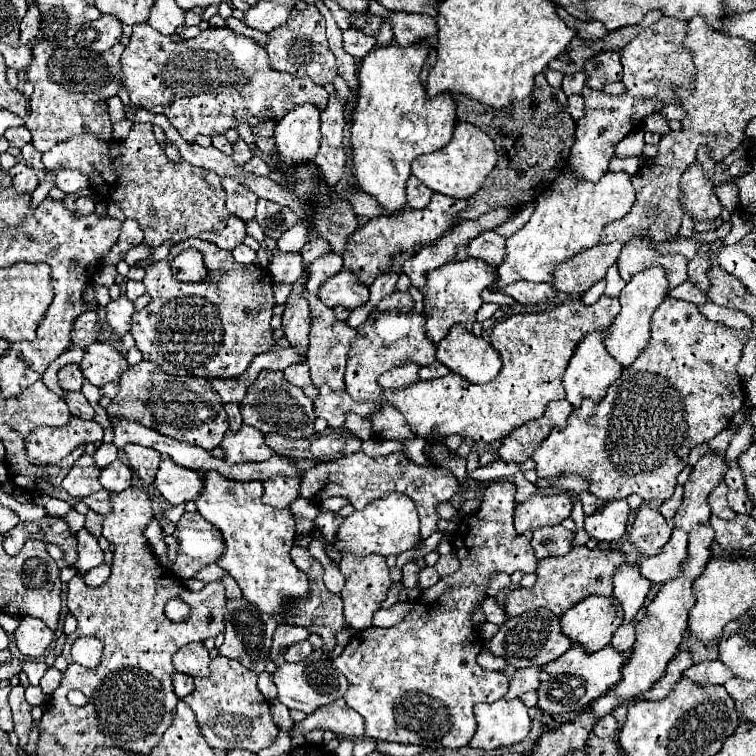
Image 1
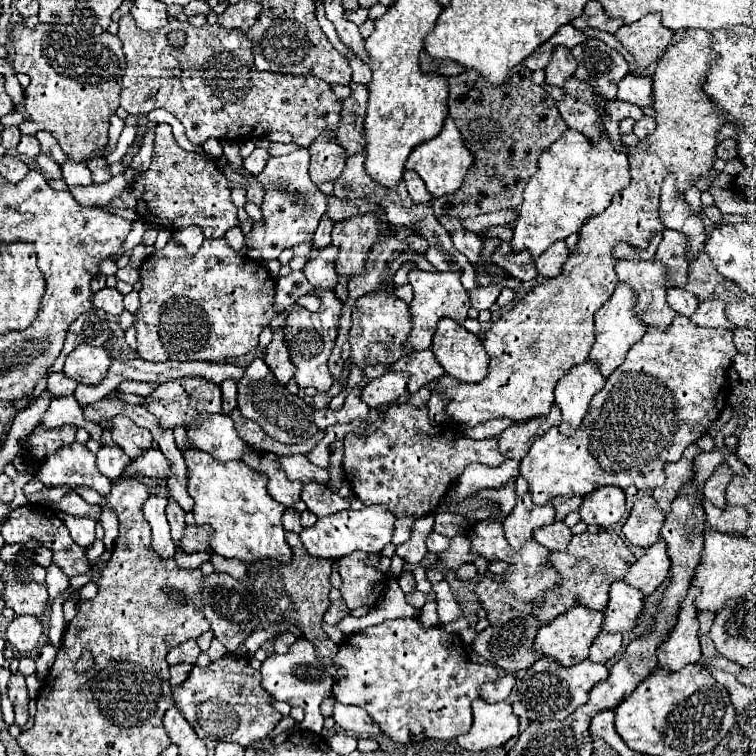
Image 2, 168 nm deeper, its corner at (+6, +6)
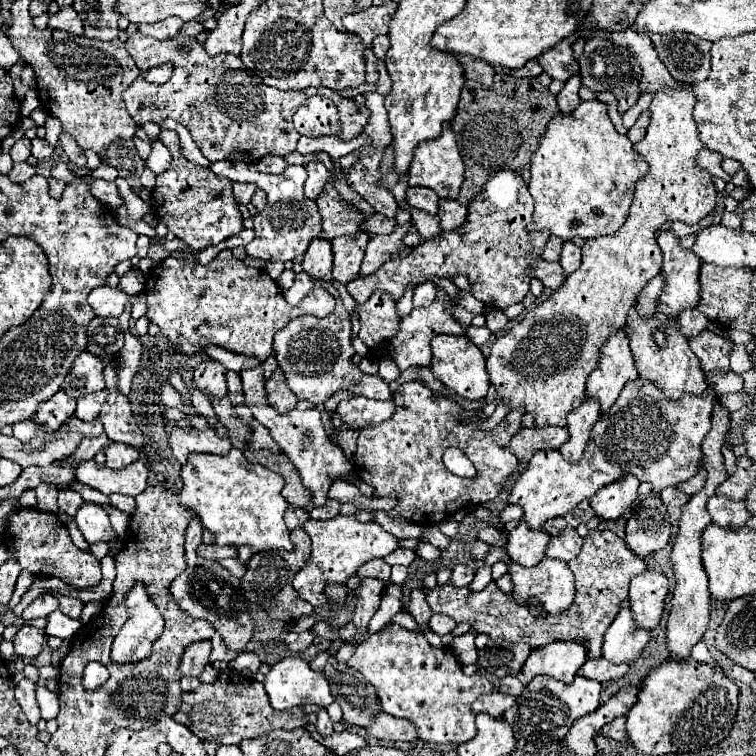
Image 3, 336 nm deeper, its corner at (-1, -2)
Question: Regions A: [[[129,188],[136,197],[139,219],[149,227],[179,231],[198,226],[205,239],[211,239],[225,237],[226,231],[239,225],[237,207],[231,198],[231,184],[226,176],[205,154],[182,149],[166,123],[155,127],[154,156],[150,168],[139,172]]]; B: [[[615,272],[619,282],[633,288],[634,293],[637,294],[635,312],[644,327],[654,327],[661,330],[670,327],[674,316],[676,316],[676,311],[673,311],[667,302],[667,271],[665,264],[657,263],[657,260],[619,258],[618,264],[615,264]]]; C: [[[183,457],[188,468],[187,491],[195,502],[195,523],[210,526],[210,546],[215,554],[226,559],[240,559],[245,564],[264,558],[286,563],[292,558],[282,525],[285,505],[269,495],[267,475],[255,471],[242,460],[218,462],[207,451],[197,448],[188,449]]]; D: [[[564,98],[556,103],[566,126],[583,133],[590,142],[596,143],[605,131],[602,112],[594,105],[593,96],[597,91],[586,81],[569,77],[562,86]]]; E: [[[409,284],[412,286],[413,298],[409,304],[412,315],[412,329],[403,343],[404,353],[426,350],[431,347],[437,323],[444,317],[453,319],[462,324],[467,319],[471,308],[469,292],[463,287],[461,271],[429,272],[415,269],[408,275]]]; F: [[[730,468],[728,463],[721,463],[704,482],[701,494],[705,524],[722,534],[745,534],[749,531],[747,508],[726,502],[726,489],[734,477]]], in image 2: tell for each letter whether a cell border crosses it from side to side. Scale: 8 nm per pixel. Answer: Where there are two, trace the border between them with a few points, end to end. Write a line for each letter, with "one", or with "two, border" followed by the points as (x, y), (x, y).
A: one
B: one
C: one
D: one
E: one
F: two, border (703, 498), (709, 499), (718, 507), (727, 504)

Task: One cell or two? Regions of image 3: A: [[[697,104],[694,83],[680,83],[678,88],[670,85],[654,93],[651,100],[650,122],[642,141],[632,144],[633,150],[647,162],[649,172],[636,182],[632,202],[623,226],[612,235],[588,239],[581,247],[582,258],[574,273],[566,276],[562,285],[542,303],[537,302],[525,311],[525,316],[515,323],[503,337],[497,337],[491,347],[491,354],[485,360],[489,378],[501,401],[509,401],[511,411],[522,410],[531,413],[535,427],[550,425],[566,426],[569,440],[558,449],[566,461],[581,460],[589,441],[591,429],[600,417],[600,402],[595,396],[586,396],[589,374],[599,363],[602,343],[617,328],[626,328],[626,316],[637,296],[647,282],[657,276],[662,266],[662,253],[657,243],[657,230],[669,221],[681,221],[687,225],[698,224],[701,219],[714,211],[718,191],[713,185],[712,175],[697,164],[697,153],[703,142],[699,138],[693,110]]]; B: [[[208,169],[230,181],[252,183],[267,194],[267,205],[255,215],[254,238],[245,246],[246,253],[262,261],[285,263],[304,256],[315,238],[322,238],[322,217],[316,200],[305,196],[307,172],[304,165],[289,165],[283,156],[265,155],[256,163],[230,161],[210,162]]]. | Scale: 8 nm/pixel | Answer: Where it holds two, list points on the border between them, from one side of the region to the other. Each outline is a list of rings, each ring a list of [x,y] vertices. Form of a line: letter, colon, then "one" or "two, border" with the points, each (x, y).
A: two, border (585, 395), (578, 405), (566, 414), (566, 425)
B: two, border (254, 164), (261, 172), (270, 174), (280, 173), (288, 166)

